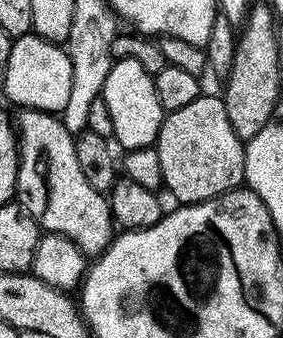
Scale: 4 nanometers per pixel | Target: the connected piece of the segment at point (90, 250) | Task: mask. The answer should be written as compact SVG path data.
M24 108L16 116L16 135L18 137L18 187L17 203L26 209L37 222L39 229L47 233L55 232L72 242L87 258L97 257L110 244L116 235L114 217L110 215L110 201L103 193L88 186L88 178L80 170L76 159L76 136L69 133L57 115L37 112L35 108Z

